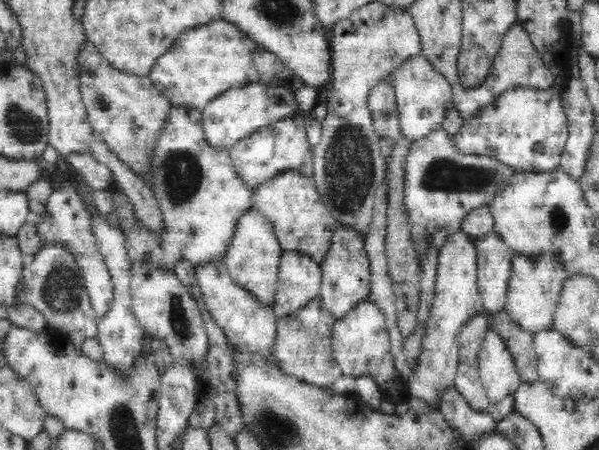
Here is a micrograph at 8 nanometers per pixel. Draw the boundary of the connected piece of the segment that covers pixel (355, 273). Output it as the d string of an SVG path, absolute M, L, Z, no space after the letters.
M338 223L327 257L319 265L321 268L321 283L318 296L335 319L339 319L345 311L353 307L359 300L367 298L370 275L362 239L363 236L355 235L352 231L342 227L341 223Z

